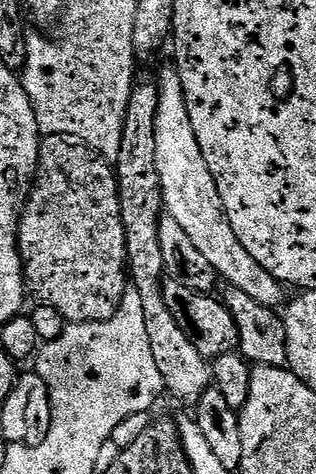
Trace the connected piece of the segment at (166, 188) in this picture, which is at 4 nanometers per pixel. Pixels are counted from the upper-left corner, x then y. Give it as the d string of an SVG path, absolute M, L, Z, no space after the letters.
M177 68L160 70L156 84L156 169L160 175L165 212L180 223L180 228L187 233L188 239L192 239L196 251L208 259L215 273L223 282L227 281L225 284L229 288L244 291L248 299L277 310L287 300L287 286L264 271L264 267L260 267L260 263L244 251L244 243L236 239L236 231L232 231L232 223L228 223L216 179L212 179L212 171L208 171L208 163L204 163L200 143L196 143L196 131L192 131L192 119L188 119L186 96Z

